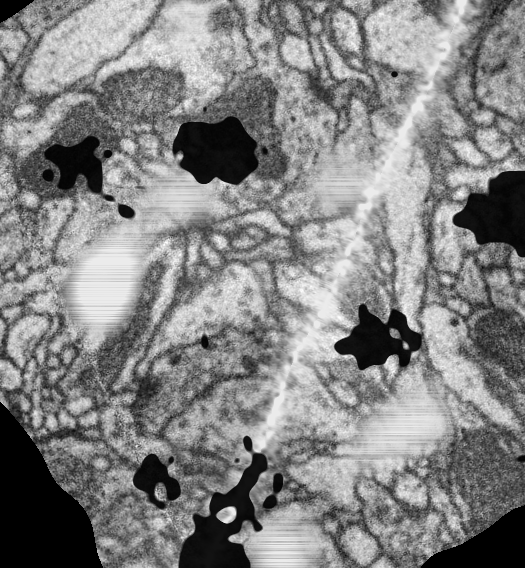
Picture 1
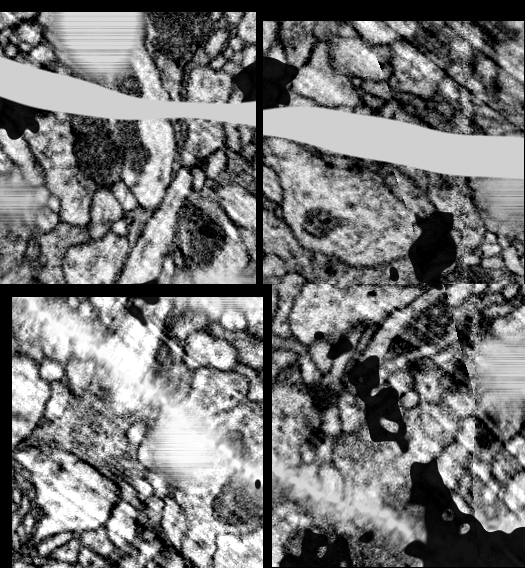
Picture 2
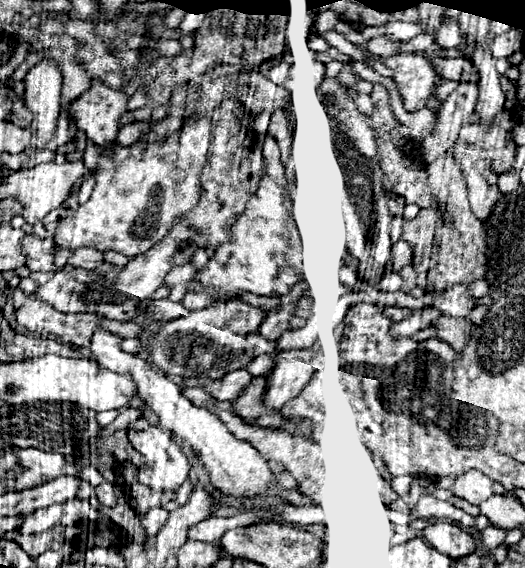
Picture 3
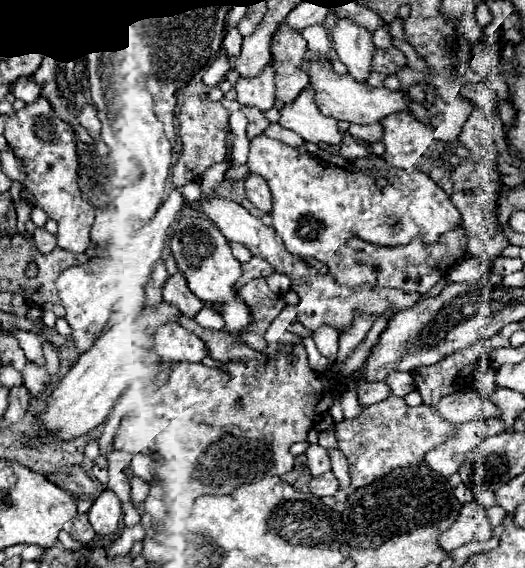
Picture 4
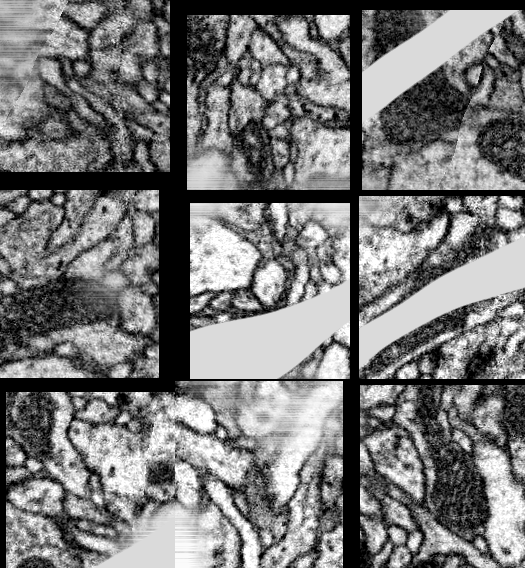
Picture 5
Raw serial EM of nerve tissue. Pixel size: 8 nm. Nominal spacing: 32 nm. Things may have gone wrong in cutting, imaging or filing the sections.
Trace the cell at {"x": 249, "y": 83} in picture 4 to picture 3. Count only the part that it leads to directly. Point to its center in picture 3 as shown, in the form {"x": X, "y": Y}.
{"x": 7, "y": 243}

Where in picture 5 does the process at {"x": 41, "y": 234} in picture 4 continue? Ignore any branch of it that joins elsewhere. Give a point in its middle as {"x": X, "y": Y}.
{"x": 400, "y": 560}

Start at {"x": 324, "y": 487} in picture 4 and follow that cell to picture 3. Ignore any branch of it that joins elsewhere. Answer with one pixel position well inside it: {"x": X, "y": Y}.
{"x": 457, "y": 300}

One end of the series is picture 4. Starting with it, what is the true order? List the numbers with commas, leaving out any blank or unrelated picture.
4, 2, 1, 3, 5

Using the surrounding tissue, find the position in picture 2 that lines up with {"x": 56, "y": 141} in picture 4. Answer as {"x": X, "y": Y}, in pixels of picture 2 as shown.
{"x": 55, "y": 118}

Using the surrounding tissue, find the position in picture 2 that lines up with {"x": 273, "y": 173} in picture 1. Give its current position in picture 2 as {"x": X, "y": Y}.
{"x": 231, "y": 431}

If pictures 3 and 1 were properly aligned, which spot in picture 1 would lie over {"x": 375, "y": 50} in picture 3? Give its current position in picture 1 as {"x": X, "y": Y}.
{"x": 23, "y": 382}

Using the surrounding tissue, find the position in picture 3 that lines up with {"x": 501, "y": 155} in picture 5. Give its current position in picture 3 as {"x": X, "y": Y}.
{"x": 509, "y": 357}

